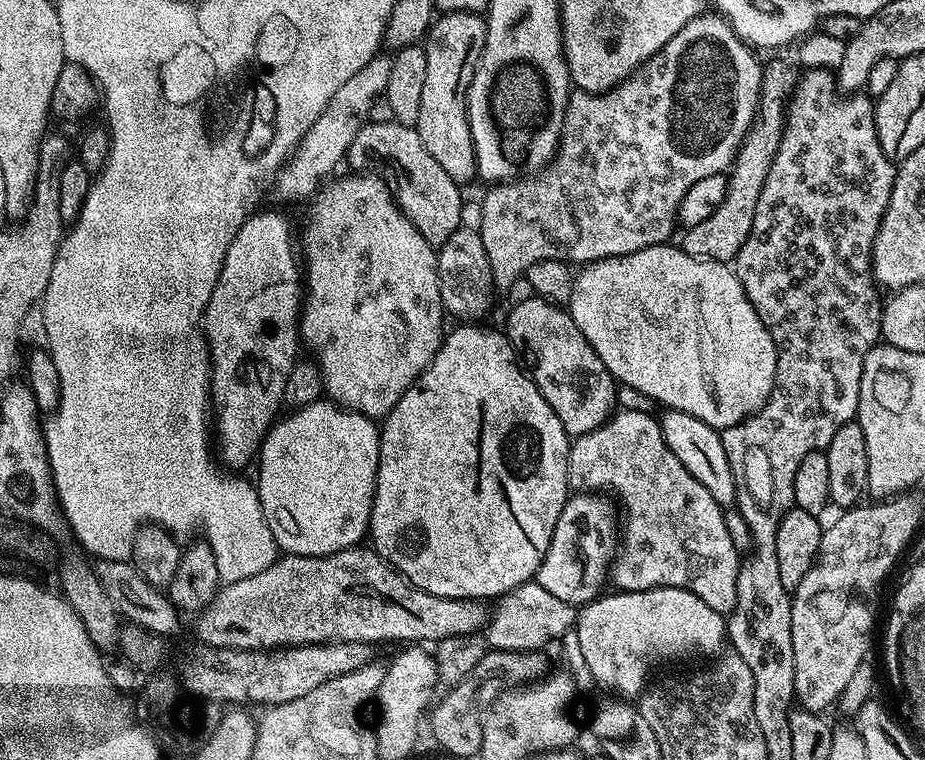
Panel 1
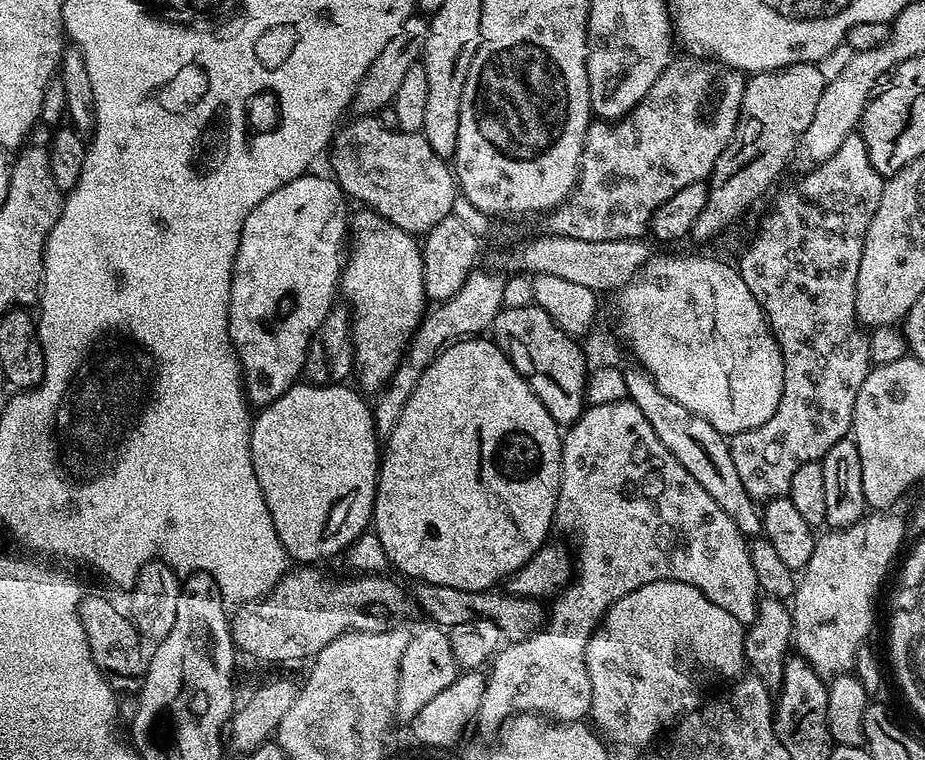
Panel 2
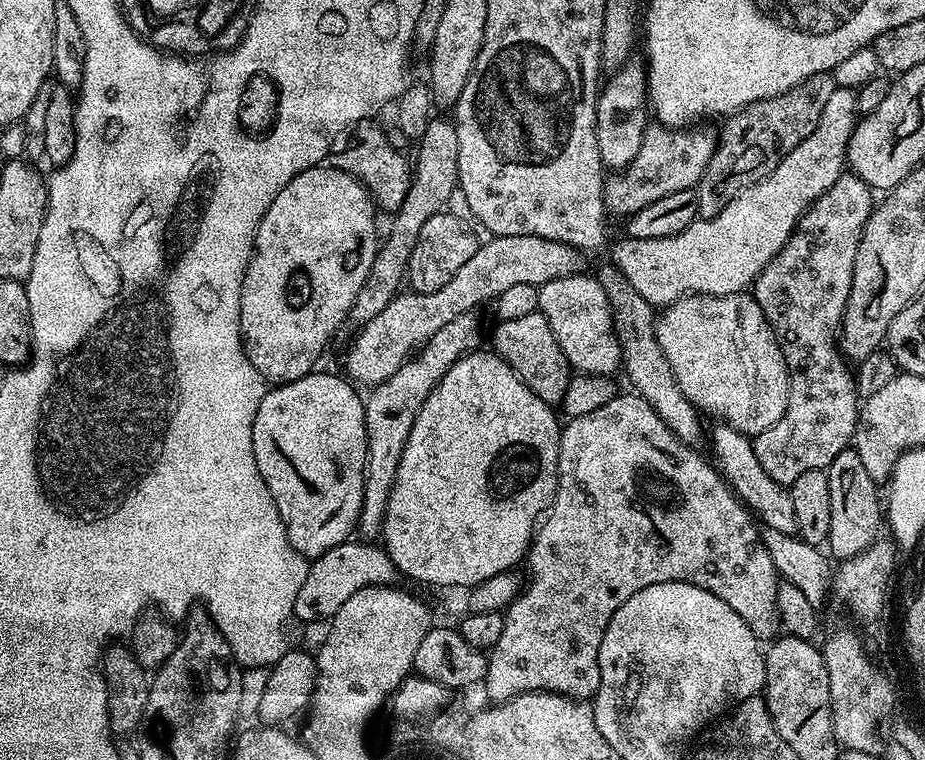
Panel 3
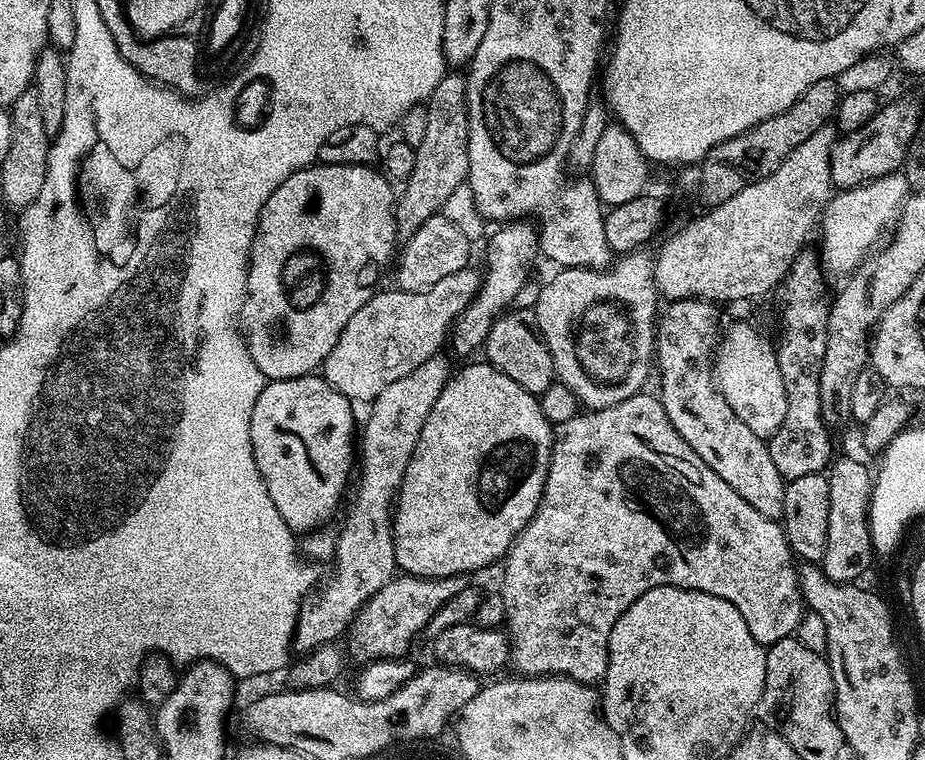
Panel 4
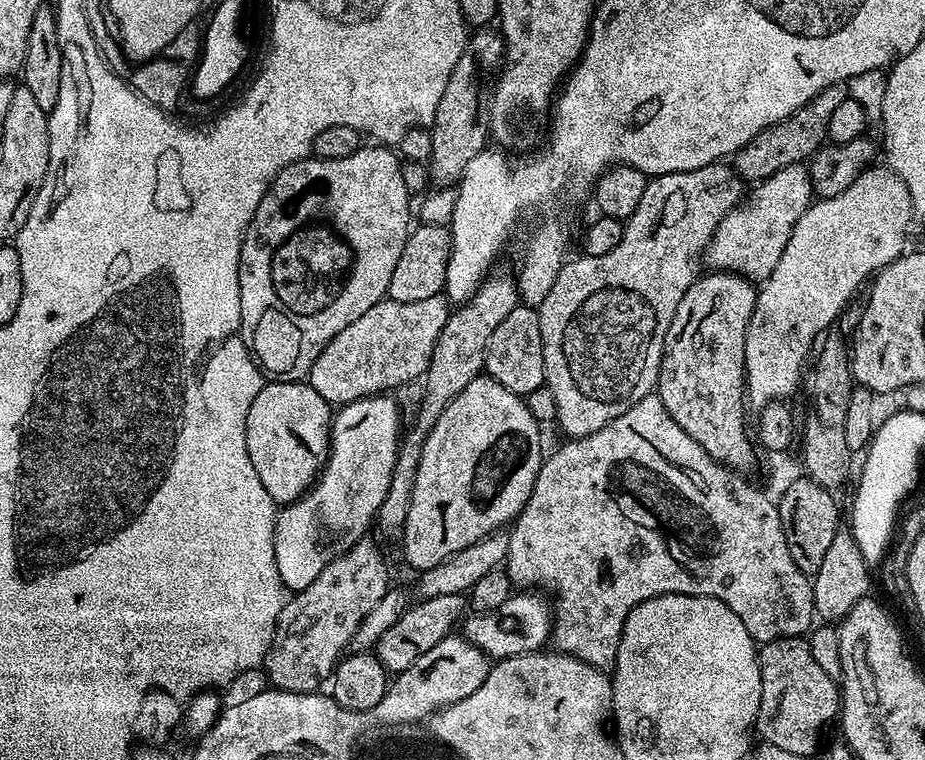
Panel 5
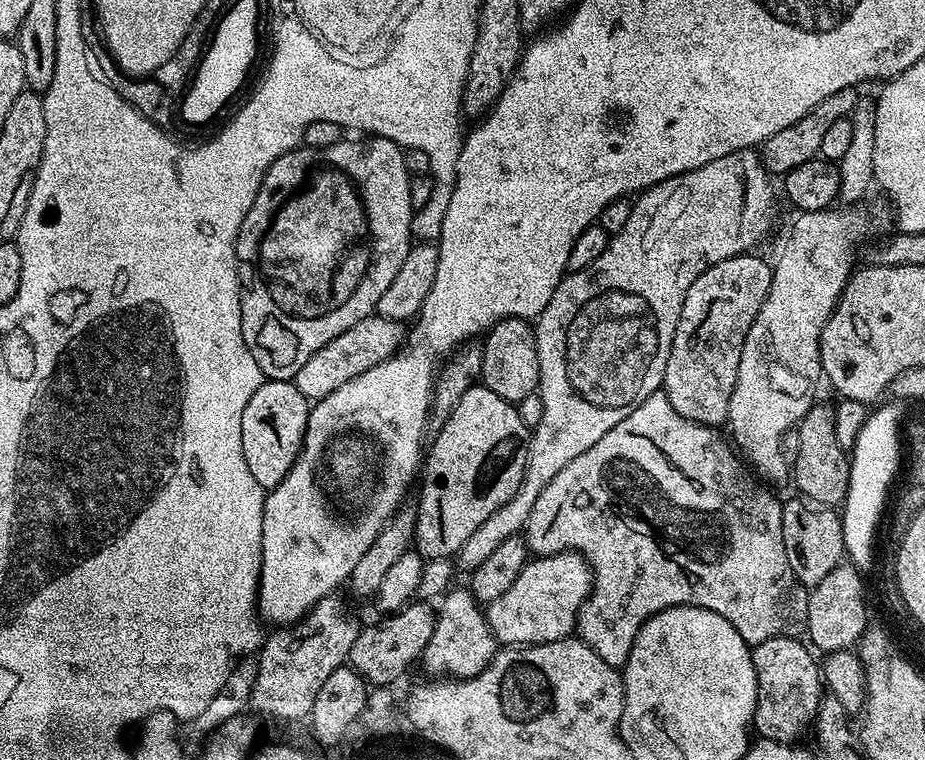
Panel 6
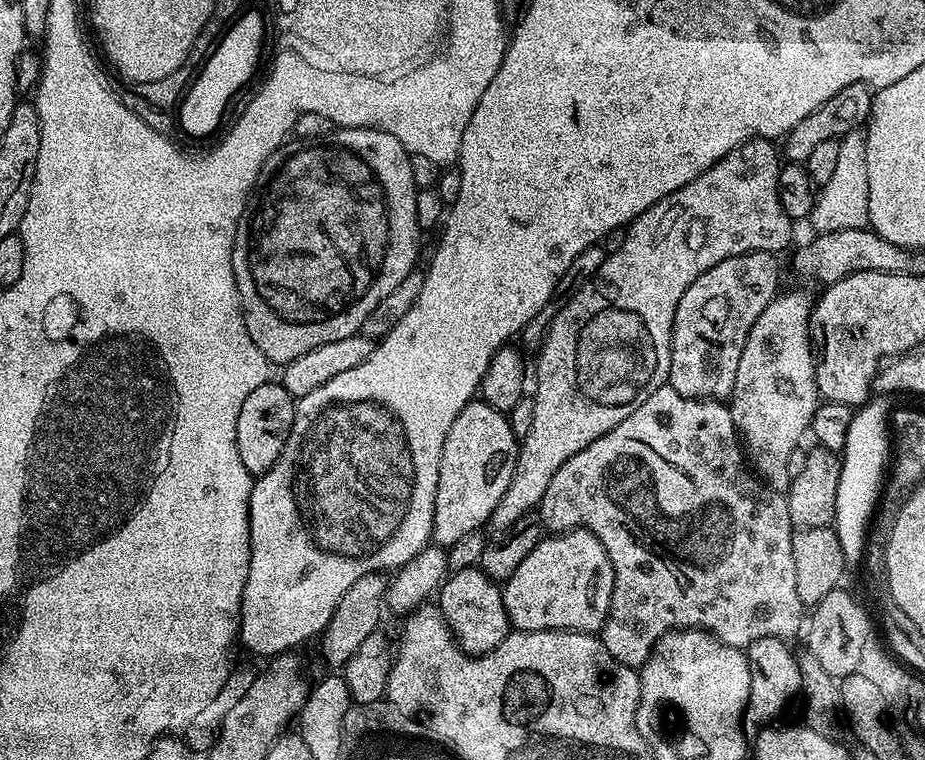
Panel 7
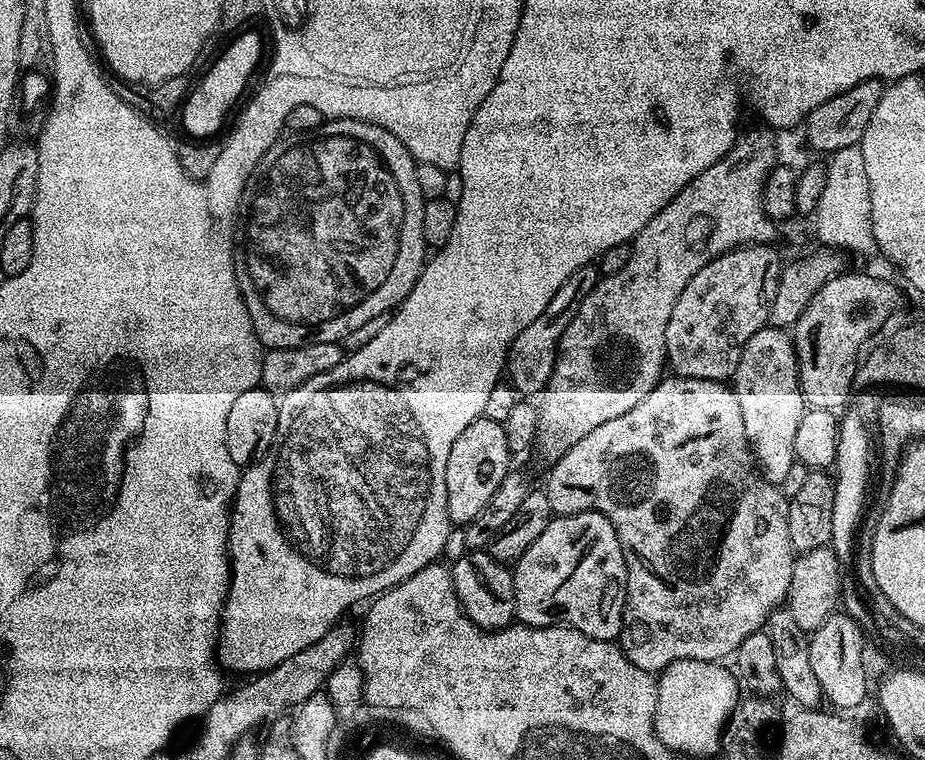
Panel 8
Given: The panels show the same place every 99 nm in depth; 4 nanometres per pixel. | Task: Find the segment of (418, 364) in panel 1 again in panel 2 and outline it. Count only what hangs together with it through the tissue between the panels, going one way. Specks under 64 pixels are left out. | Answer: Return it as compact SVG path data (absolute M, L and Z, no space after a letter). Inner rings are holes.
M360 210L360 213L355 216L356 213L350 220L350 255L347 257L344 273L340 276L339 291L343 299L345 296L346 299L352 300L353 304L351 307L354 309L352 322L354 372L357 377L360 375L359 387L365 393L376 394L388 383L388 379L400 365L400 359L404 356L416 329L426 315L424 253L417 237L384 220L376 212Z

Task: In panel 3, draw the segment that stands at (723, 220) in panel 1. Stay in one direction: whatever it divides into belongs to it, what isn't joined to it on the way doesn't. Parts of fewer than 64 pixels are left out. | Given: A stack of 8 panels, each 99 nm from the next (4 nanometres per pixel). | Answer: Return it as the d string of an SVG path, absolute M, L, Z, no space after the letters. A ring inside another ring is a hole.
M831 72L814 74L798 86L786 90L786 94L759 100L727 117L723 121L724 129L719 129L714 154L695 189L696 210L699 219L714 218L722 210L722 206L726 206L726 202L730 202L730 198L737 196L746 186L769 176L774 170L774 166L778 166L778 162L782 162L782 158L786 154L790 154L790 150L794 150L794 146L798 146L798 142L802 142L802 138L806 138L806 134L810 134L810 130L814 130L814 126L818 126L818 118L822 118L822 109L836 88Z

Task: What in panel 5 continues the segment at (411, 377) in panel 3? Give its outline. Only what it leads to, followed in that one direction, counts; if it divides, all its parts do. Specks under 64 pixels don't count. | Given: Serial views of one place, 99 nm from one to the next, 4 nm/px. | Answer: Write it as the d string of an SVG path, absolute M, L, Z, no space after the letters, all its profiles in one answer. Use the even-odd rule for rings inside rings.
M372 538L360 540L353 548L334 558L334 562L330 562L330 566L326 566L326 570L322 570L322 574L318 574L318 578L314 578L310 586L306 586L306 590L295 593L285 604L278 618L278 626L266 661L269 680L267 683L271 687L280 688L284 692L315 692L321 687L320 683L324 679L327 681L333 675L362 618L366 618L366 614L370 614L370 610L374 610L374 606L382 602L390 587L388 564L380 553L381 545L373 540Z

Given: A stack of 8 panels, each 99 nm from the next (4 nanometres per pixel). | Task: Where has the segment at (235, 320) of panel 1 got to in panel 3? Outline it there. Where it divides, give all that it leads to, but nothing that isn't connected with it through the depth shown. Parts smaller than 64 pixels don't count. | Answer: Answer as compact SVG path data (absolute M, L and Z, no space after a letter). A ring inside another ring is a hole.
M317 166L290 178L282 190L270 202L266 214L256 231L256 246L252 250L252 257L248 263L246 274L243 276L240 287L240 334L244 338L244 349L248 355L248 361L262 374L265 381L273 385L289 384L292 380L297 380L307 376L309 372L317 367L320 355L324 352L324 347L332 340L332 335L343 325L348 318L348 312L354 306L354 298L358 298L358 290L362 290L362 282L370 274L374 266L376 249L378 247L378 236L376 240L376 215L378 209L373 201L372 195L362 186L360 180L356 180L350 174L331 166Z

